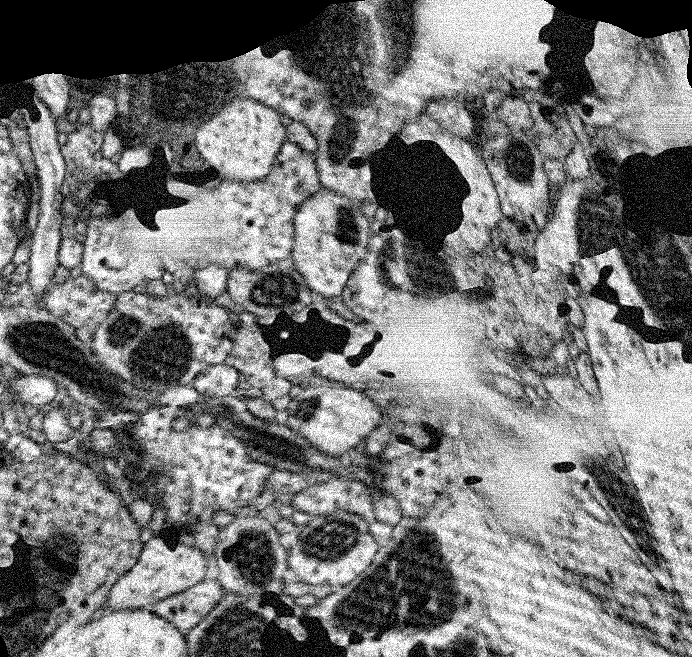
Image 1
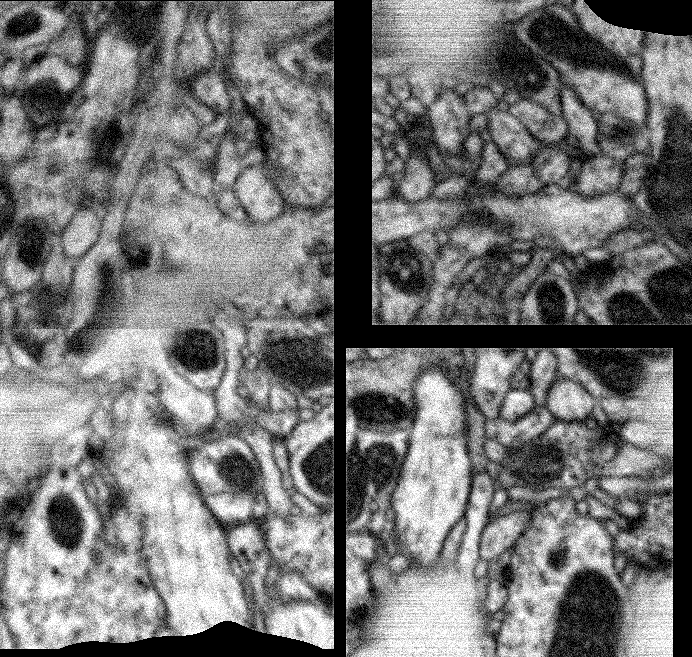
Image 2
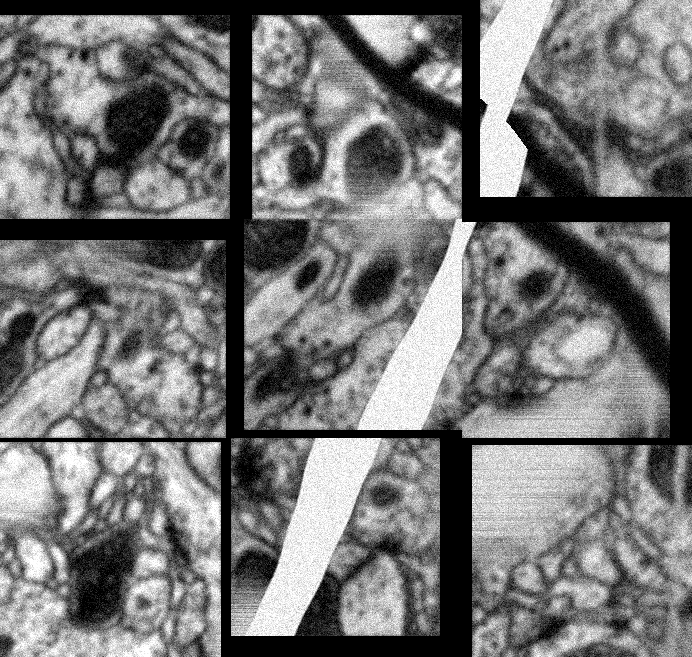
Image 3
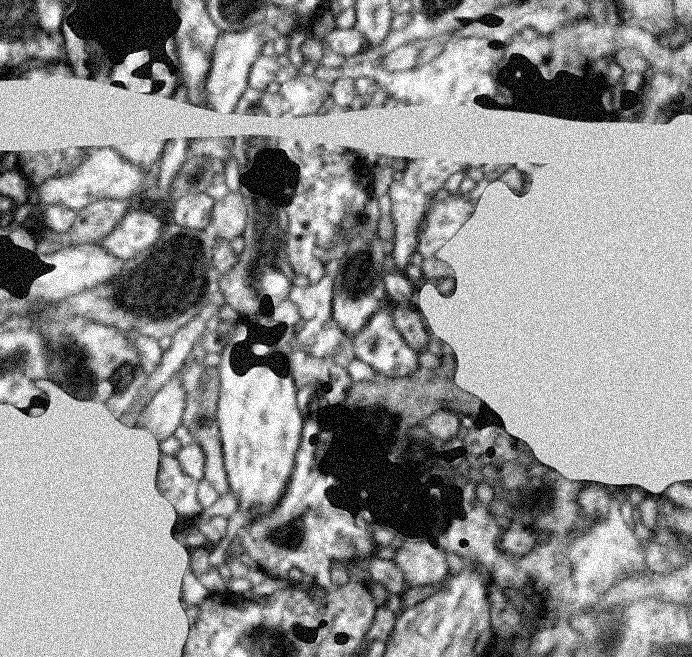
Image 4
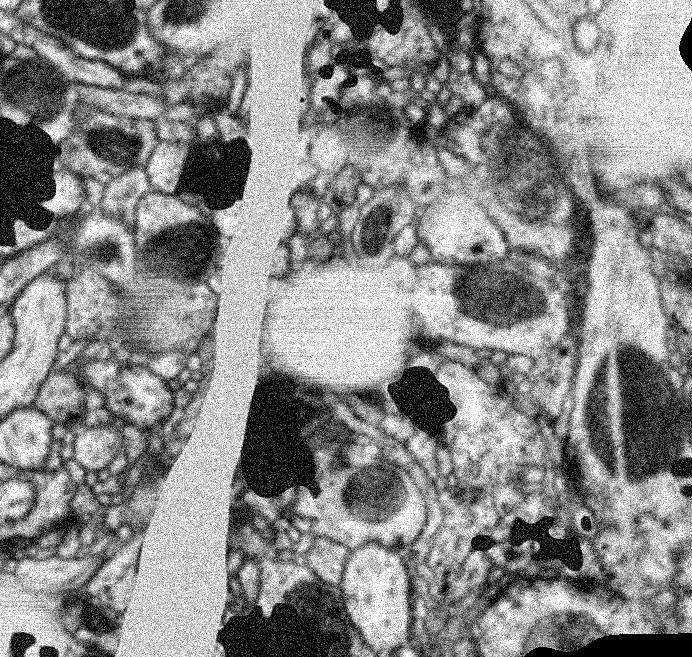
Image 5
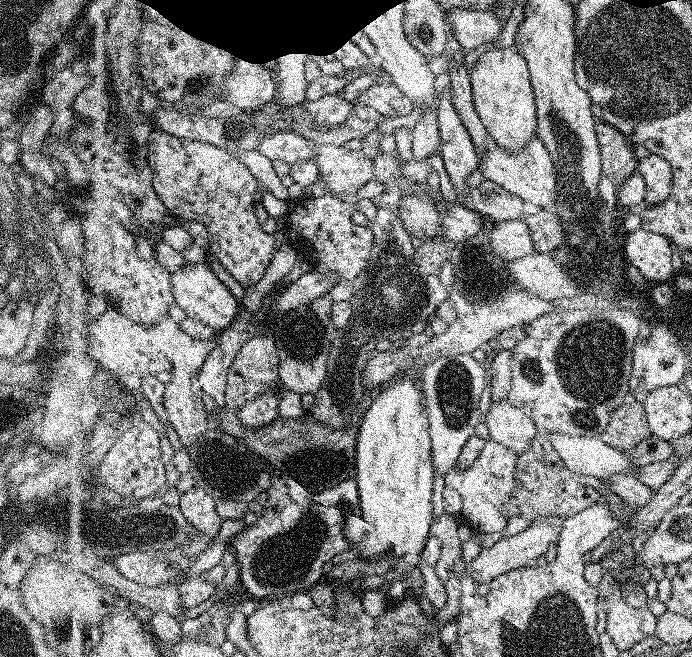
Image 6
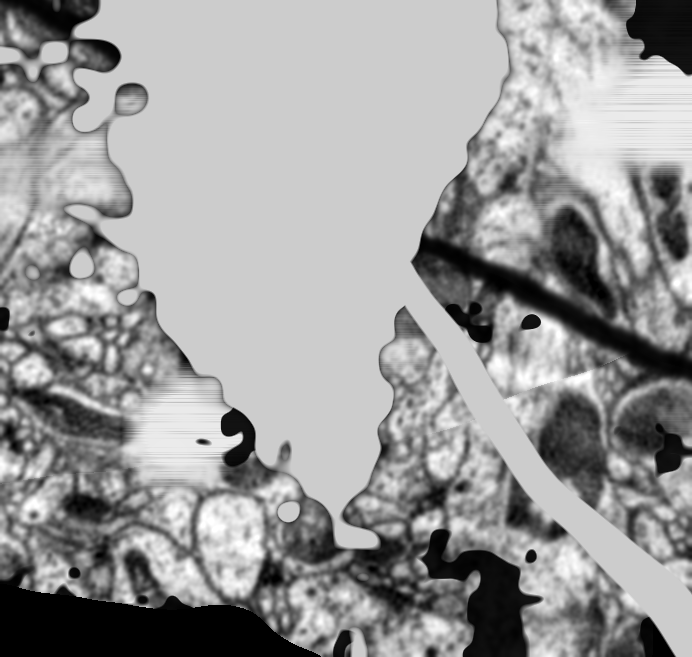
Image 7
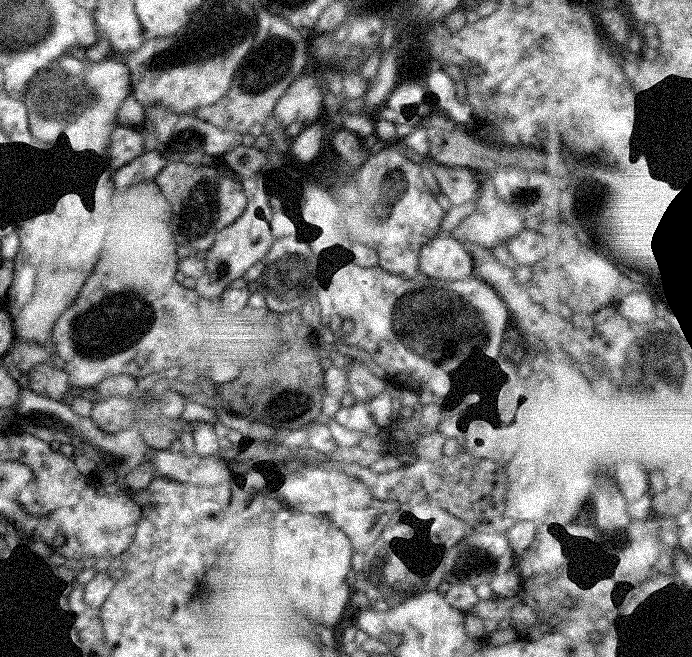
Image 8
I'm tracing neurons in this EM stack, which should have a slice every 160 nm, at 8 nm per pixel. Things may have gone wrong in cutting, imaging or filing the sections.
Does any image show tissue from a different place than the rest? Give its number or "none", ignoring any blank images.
1

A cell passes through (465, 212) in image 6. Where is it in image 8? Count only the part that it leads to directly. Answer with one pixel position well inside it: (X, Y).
(232, 200)

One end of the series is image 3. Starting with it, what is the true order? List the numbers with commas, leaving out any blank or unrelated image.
3, 5, 7, 8, 2, 6, 4

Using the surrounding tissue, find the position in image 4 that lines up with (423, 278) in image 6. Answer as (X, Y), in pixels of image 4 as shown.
(236, 268)

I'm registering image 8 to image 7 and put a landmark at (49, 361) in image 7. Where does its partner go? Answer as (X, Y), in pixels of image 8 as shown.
(122, 411)

